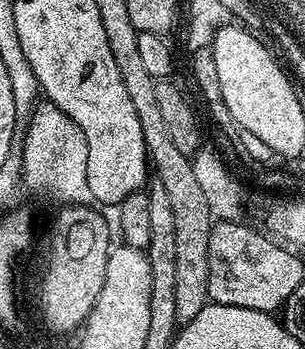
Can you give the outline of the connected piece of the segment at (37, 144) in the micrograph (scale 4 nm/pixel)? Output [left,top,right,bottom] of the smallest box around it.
[22,99,92,203]

